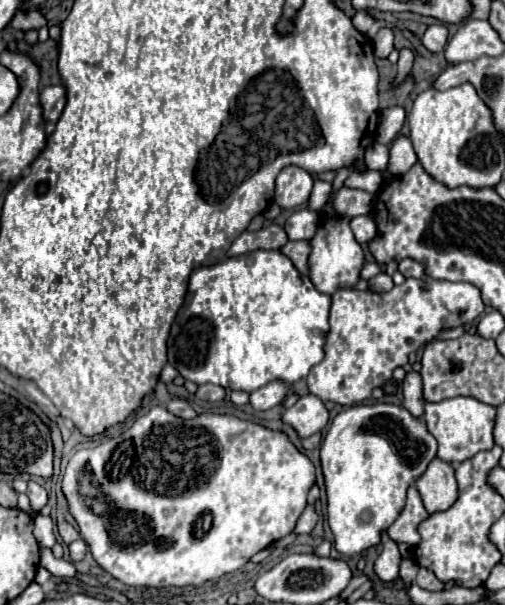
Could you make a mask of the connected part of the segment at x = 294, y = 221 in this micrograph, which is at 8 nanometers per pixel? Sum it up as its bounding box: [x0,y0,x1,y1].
[285,209,319,241]

